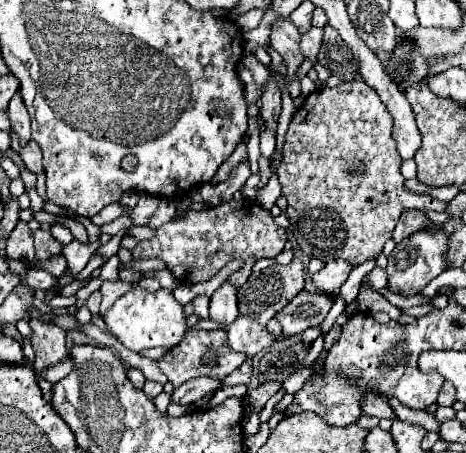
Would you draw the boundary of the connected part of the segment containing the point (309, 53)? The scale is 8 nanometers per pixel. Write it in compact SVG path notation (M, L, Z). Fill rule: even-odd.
M309 28L307 34L301 34L301 40L299 40L299 48L301 48L301 54L313 62L317 62L317 52L319 52L319 46L321 46L321 38L323 38L323 28Z

